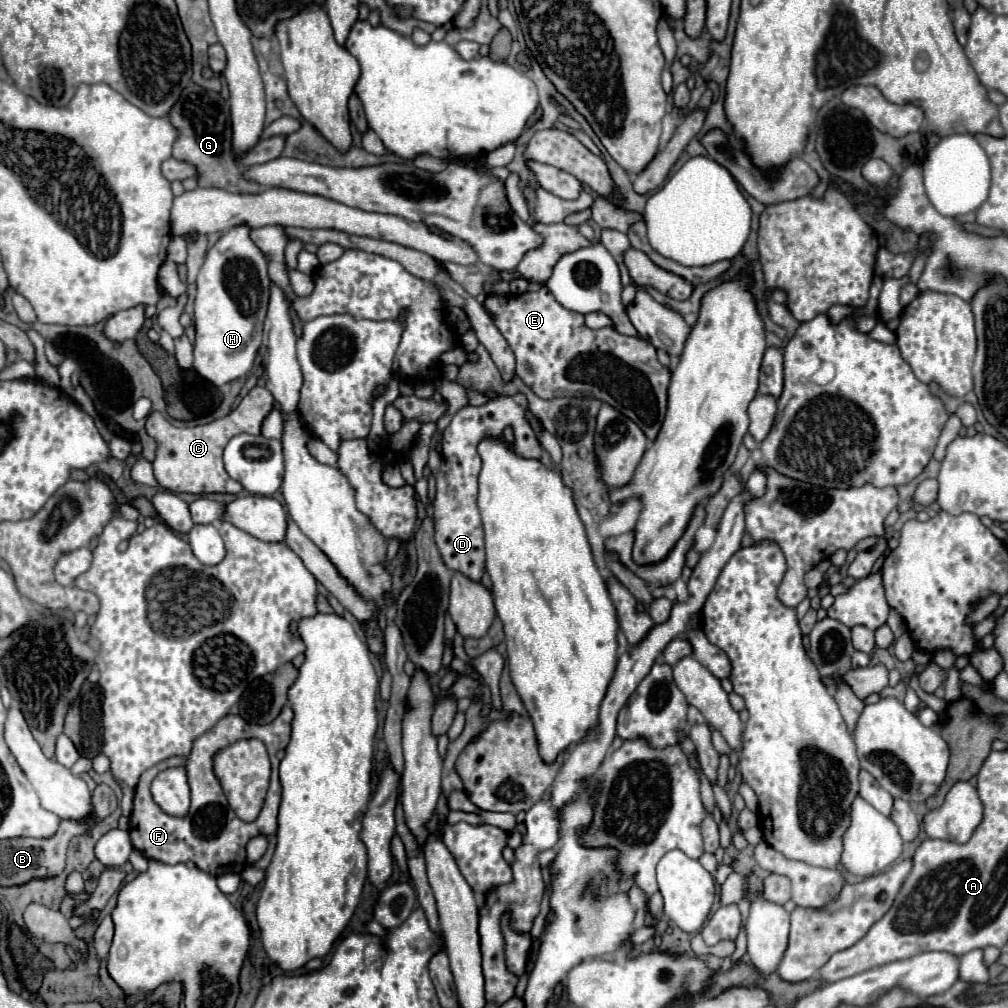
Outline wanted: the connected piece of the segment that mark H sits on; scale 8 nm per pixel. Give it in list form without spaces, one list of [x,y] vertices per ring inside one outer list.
[[[239,225],[225,233],[209,251],[207,259],[197,277],[197,297],[195,297],[195,371],[211,381],[213,385],[225,385],[235,379],[245,377],[257,351],[261,347],[261,327],[267,313],[269,301],[269,275],[267,275],[267,259],[261,249],[251,241],[249,227]]]

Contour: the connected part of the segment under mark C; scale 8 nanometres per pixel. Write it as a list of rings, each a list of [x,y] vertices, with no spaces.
[[[253,387],[229,415],[219,421],[197,427],[173,427],[163,415],[149,415],[145,419],[147,433],[157,441],[157,453],[153,461],[153,473],[157,483],[171,493],[241,493],[243,487],[231,479],[223,467],[221,455],[231,437],[239,433],[261,433],[261,423],[273,409],[273,395],[265,387]]]

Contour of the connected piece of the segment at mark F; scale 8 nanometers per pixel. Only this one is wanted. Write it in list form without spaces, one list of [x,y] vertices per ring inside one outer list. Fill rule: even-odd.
[[[285,705],[279,717],[269,723],[269,725],[251,725],[239,715],[227,715],[215,725],[215,729],[203,733],[201,737],[195,739],[191,753],[187,757],[175,755],[169,757],[151,769],[147,769],[135,787],[135,799],[133,799],[133,811],[131,811],[131,823],[129,823],[129,835],[133,841],[133,847],[139,849],[147,859],[157,859],[163,863],[187,863],[195,861],[195,865],[211,875],[223,875],[223,873],[241,873],[245,867],[245,843],[251,837],[257,835],[273,835],[277,831],[277,809],[281,801],[281,785],[279,785],[279,775],[277,775],[277,751],[283,749],[289,743],[289,733],[291,733],[291,719],[293,711]],[[244,738],[261,739],[267,745],[271,763],[273,763],[273,773],[271,773],[271,787],[265,797],[265,807],[261,809],[259,817],[253,823],[239,821],[239,817],[233,813],[233,809],[227,805],[227,799],[223,795],[223,789],[213,775],[213,755],[231,745],[233,741]],[[169,767],[185,767],[189,785],[191,785],[191,811],[185,817],[175,817],[165,813],[151,797],[151,781],[157,777],[157,773],[169,769]]]

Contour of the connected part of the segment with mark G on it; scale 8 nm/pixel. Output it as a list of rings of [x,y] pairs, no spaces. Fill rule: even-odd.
[[[197,85],[183,89],[181,99],[169,113],[171,123],[179,129],[179,139],[173,145],[173,157],[197,167],[199,187],[219,187],[231,193],[261,193],[261,185],[243,175],[231,153],[231,119],[229,103],[217,91],[209,91]]]

